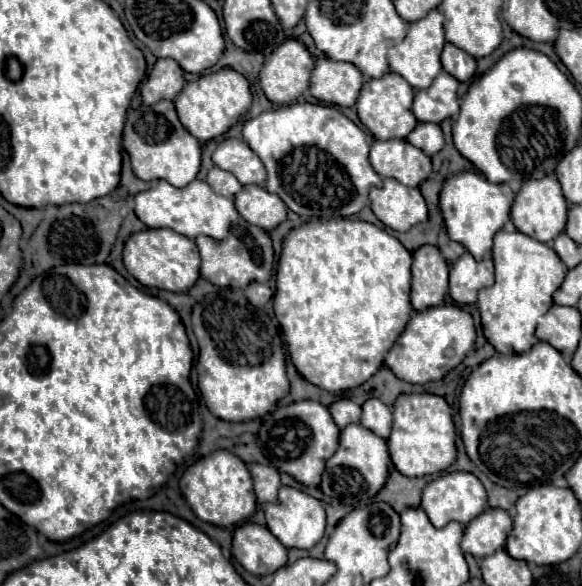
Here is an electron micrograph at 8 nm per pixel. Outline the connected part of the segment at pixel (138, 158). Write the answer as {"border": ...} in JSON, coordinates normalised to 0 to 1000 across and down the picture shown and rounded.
{"border":[[[273,172],[266,179],[225,186],[211,220],[211,251],[225,268],[229,295],[242,309],[284,305],[297,319],[318,319],[342,295],[345,244],[311,213],[297,172]]]}

